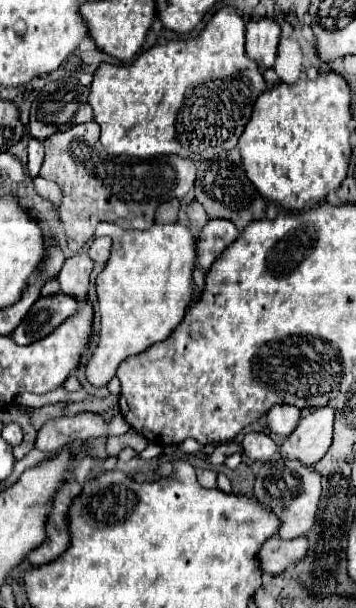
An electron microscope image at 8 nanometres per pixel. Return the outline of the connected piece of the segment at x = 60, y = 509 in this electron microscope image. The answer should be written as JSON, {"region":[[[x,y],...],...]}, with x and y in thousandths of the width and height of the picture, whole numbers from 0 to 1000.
{"region":[[[194,786],[194,793],[183,793],[171,809],[154,816],[149,842],[143,842],[143,852],[138,852],[138,862],[132,862],[138,888],[115,901],[93,905],[76,914],[76,921],[93,931],[149,924],[194,901],[199,875],[194,875],[194,859],[188,859],[188,839],[205,829],[205,819],[216,819],[222,813],[228,813],[228,799],[205,786]]]}

